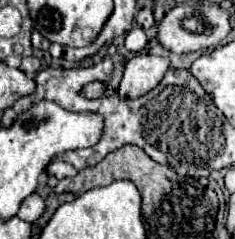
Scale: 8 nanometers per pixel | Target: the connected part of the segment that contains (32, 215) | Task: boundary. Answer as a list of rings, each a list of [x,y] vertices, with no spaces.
[[[34,192],[32,196],[28,196],[22,204],[20,204],[20,212],[18,212],[18,218],[26,220],[26,222],[34,222],[42,216],[44,212],[44,200]]]

